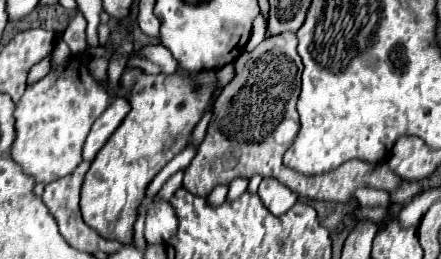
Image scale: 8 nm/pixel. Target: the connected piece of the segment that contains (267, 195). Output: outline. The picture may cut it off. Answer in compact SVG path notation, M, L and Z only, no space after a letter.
M264 178L260 182L258 196L262 204L268 208L268 212L274 212L274 216L288 212L298 200L294 192L290 192L286 186L282 186L278 180L272 180L272 178Z

